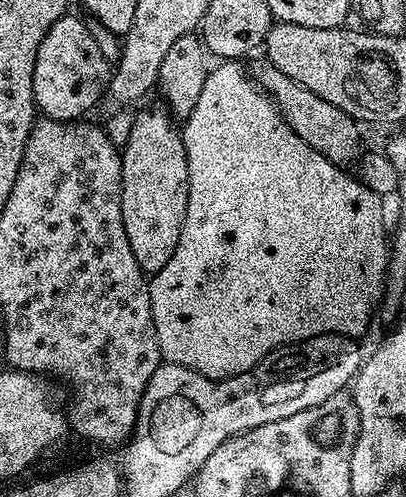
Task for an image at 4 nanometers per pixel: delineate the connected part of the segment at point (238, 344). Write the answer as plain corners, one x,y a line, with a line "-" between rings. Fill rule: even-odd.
226,60
218,67
211,69
204,80
204,88
200,91
200,100
196,100
196,108
192,108
192,112
184,119
184,125
181,127
182,139
184,140
184,152
188,160
188,208
184,216
184,224
180,228
180,244
176,244
176,252
172,252
172,260
168,260
168,264
164,264
164,268
160,268
160,272
156,272
149,279
150,287
150,307
152,308
152,320
156,328
156,340
158,347
162,353
163,359
167,362
175,362
181,366
192,368
196,372
200,372
204,376
213,378
231,378
240,372
248,372
254,369
254,365
262,358
267,358
271,352
277,350
279,346
288,346
291,342
302,342
306,338
314,338
317,334
345,334
347,338
355,340
361,339
361,334
370,326
370,317
375,317
376,307
380,302
380,295
384,290
384,279
386,276
386,260
388,257
388,222
382,219
382,202
383,199
376,192
372,192
357,177
354,178
343,167
332,164
320,152
316,152
316,148
312,148
308,144
304,144
304,140
300,140
300,136
296,136
296,132
282,119
282,114
278,111
274,104
274,99
265,93
261,86
253,77
246,75
246,70
234,60

